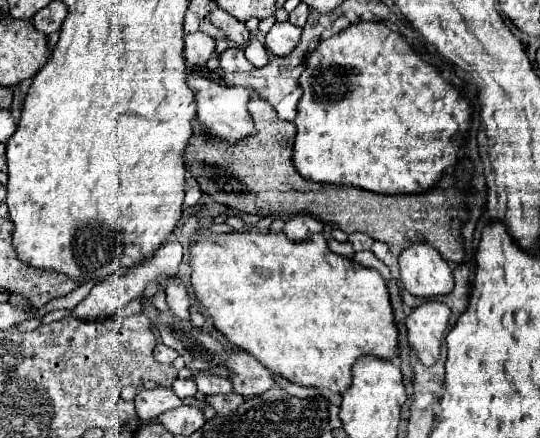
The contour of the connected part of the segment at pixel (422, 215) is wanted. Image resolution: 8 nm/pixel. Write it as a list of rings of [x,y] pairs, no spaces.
[[[252,97],[248,111],[254,119],[256,133],[242,143],[222,143],[222,139],[206,139],[202,131],[190,137],[184,149],[184,165],[192,171],[200,189],[214,201],[250,215],[274,215],[288,219],[296,213],[310,213],[322,223],[330,223],[346,233],[366,233],[376,241],[392,247],[408,247],[410,243],[430,243],[446,261],[464,261],[460,237],[460,199],[462,195],[444,183],[412,195],[382,195],[346,185],[326,185],[304,179],[292,163],[292,145],[296,127],[278,119],[274,107]]]

